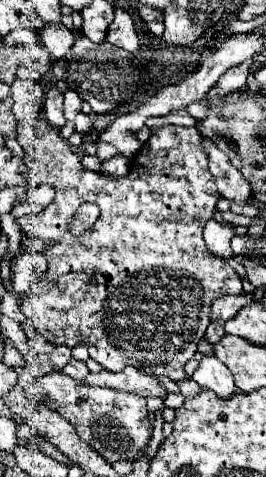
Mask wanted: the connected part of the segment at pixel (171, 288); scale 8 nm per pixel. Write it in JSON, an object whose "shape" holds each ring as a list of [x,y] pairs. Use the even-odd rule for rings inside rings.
{"shape":[[[39,119],[33,125],[33,135],[23,143],[23,149],[25,149],[25,165],[29,167],[29,185],[43,185],[45,183],[45,185],[55,187],[55,199],[51,201],[51,205],[45,211],[41,211],[37,215],[23,215],[23,217],[17,219],[17,223],[21,225],[21,229],[25,231],[25,235],[41,237],[41,239],[45,239],[49,243],[47,251],[43,253],[47,257],[49,269],[41,277],[41,281],[37,283],[37,287],[33,291],[29,291],[29,297],[23,303],[25,315],[33,321],[33,329],[37,329],[43,337],[45,335],[59,335],[59,343],[61,345],[67,345],[67,347],[73,347],[75,343],[85,341],[89,345],[91,359],[95,359],[99,365],[103,365],[103,369],[113,371],[113,373],[123,371],[125,367],[133,365],[133,367],[139,367],[139,371],[149,373],[149,375],[155,375],[155,377],[163,375],[163,377],[169,377],[171,381],[185,379],[183,367],[195,355],[197,341],[205,335],[205,329],[209,325],[209,315],[211,315],[211,303],[217,297],[227,295],[229,291],[241,291],[243,289],[241,287],[241,277],[235,273],[235,269],[229,267],[227,263],[223,263],[221,259],[217,259],[205,247],[205,241],[203,241],[203,227],[213,217],[215,205],[221,199],[221,195],[219,195],[219,191],[215,187],[215,179],[209,175],[207,155],[203,155],[203,151],[199,151],[199,131],[195,127],[177,127],[177,125],[167,125],[167,127],[161,127],[161,129],[153,129],[149,141],[139,149],[139,155],[135,155],[135,159],[131,159],[131,163],[129,163],[131,165],[131,171],[125,177],[113,177],[113,175],[103,175],[103,173],[85,169],[81,165],[79,155],[75,155],[71,151],[71,147],[61,137],[61,133],[55,127],[51,127],[47,121],[43,121],[43,119]],[[89,201],[99,205],[99,209],[101,209],[99,219],[83,235],[71,235],[69,223],[71,223],[75,211],[79,209],[79,205],[89,203]]]}

